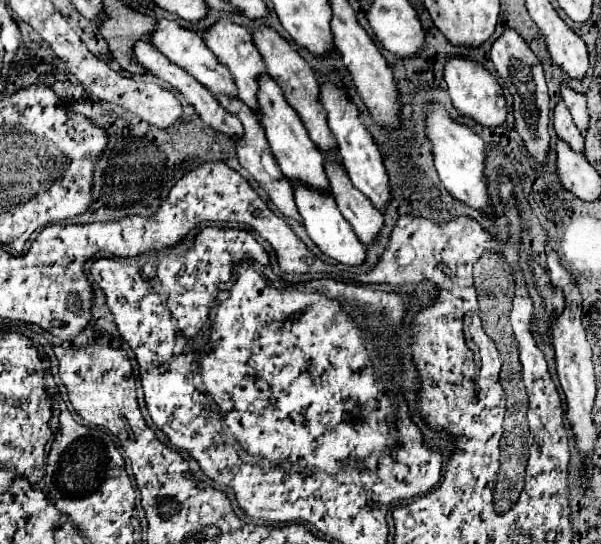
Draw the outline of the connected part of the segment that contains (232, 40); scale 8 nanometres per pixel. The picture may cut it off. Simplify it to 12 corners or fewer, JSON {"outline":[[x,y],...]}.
{"outline":[[218,20],[204,42],[232,70],[238,98],[254,112],[268,74],[246,28]]}

